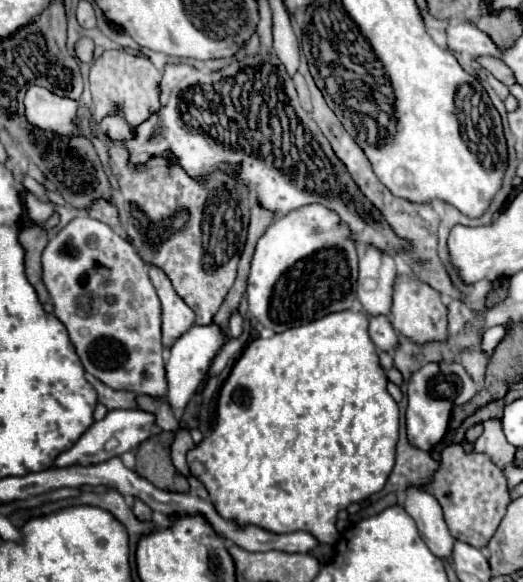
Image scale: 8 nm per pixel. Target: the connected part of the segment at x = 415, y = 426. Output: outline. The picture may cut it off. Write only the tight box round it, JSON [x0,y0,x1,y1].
[407,364,453,450]

